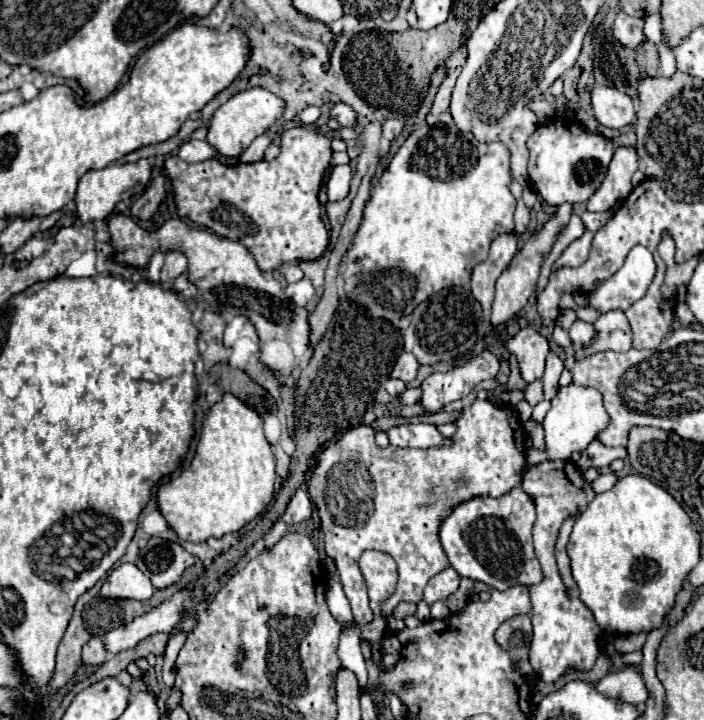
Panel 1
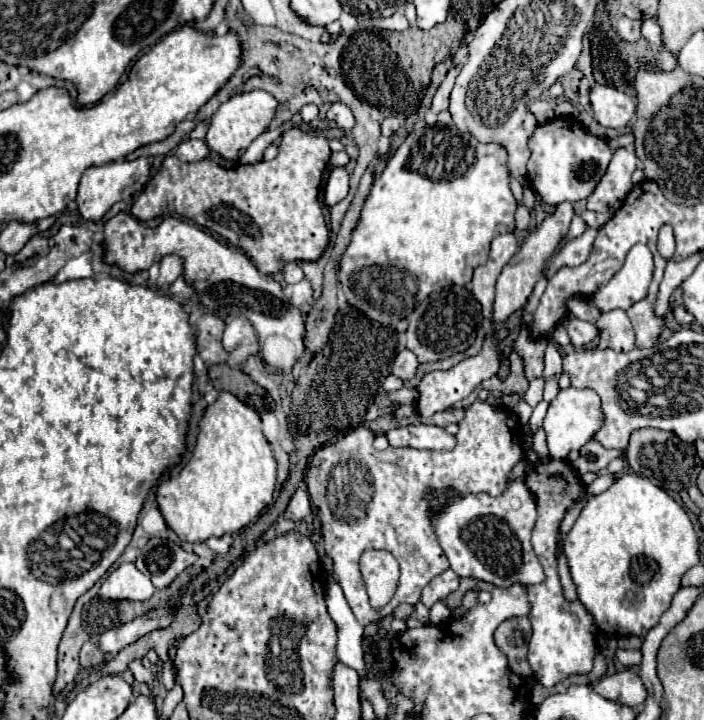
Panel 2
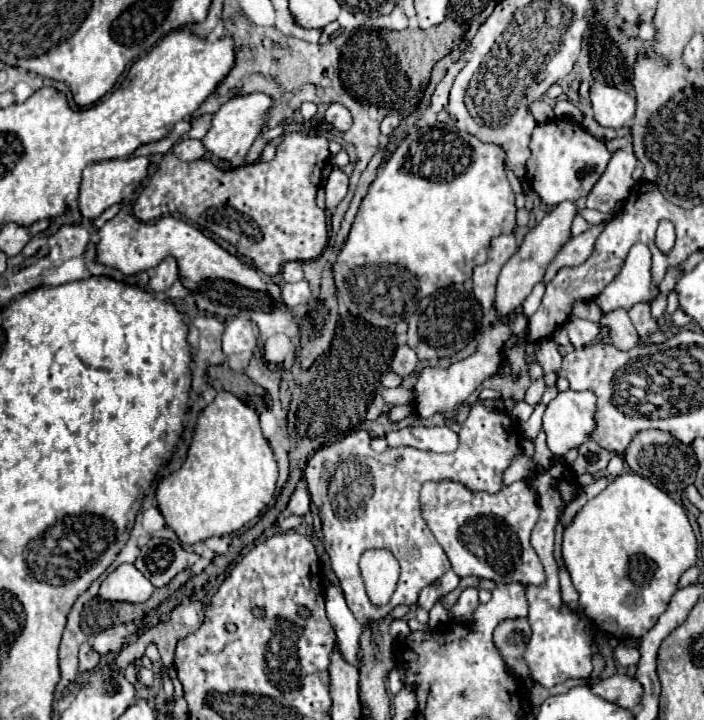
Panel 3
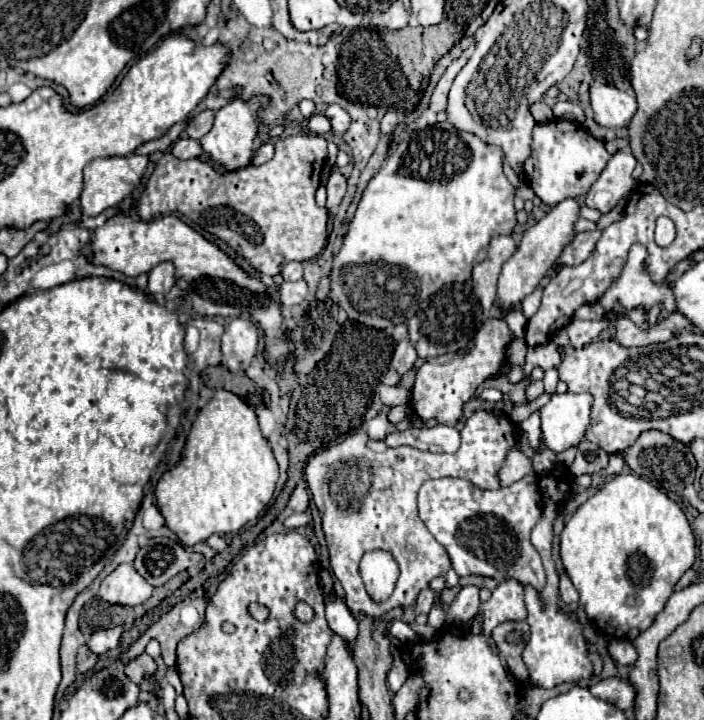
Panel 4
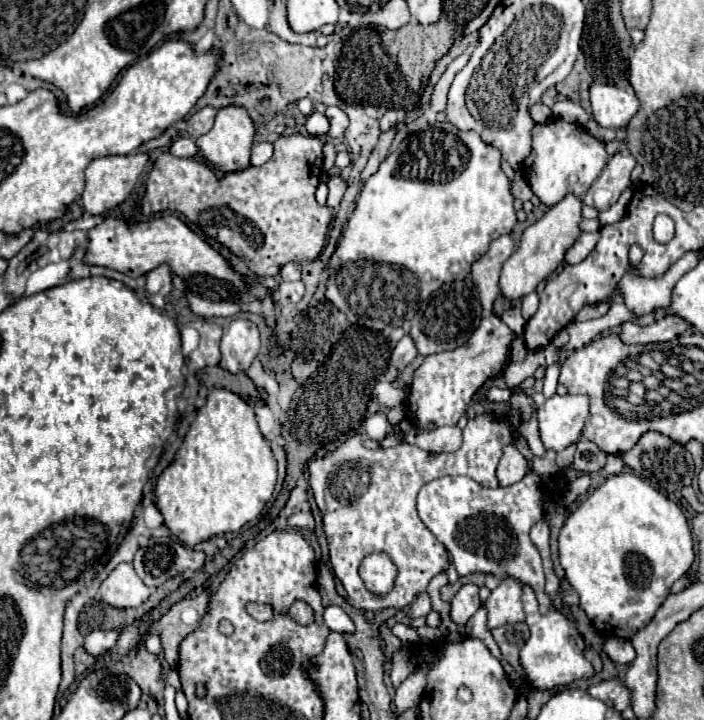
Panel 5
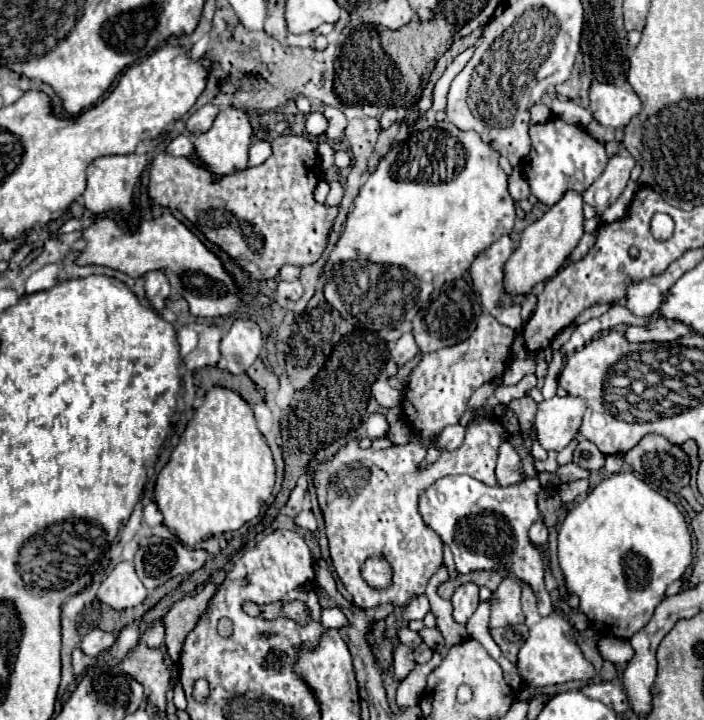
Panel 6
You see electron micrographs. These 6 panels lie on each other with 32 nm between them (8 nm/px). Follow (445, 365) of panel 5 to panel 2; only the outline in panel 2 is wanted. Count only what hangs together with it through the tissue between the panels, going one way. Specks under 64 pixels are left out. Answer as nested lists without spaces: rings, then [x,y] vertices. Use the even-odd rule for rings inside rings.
[[[498,330],[490,340],[484,340],[484,346],[480,350],[478,356],[472,356],[472,358],[466,358],[462,362],[458,362],[454,368],[446,370],[446,372],[440,372],[440,370],[434,370],[434,372],[428,372],[420,384],[418,384],[418,390],[420,390],[420,398],[418,398],[418,410],[420,410],[420,416],[432,416],[434,412],[442,412],[446,410],[448,406],[452,406],[454,402],[458,400],[464,400],[482,380],[488,380],[492,376],[496,376],[498,372],[498,366],[500,366],[500,360],[498,360],[498,354],[496,354],[496,342],[500,342],[504,338],[504,334],[508,334],[508,330]]]

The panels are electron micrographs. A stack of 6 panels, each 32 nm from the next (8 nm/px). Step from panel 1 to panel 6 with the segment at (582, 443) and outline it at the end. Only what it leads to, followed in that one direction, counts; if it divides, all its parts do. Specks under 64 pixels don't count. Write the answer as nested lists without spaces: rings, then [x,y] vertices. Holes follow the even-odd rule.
[[[554,396],[538,404],[534,422],[542,448],[556,452],[566,448],[578,436],[584,412],[586,404],[580,396]]]

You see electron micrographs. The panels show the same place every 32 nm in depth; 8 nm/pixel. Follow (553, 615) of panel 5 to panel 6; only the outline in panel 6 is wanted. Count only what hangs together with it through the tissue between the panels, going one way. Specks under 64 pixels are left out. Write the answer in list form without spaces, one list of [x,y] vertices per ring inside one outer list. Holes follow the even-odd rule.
[[[524,586],[522,592],[522,608],[526,616],[526,626],[530,630],[528,640],[518,652],[518,672],[522,680],[532,688],[544,688],[554,684],[564,684],[570,680],[590,680],[594,678],[594,666],[582,656],[582,650],[576,642],[574,626],[564,620],[560,614],[552,612],[550,616],[542,618],[536,610],[536,598],[530,586]]]

